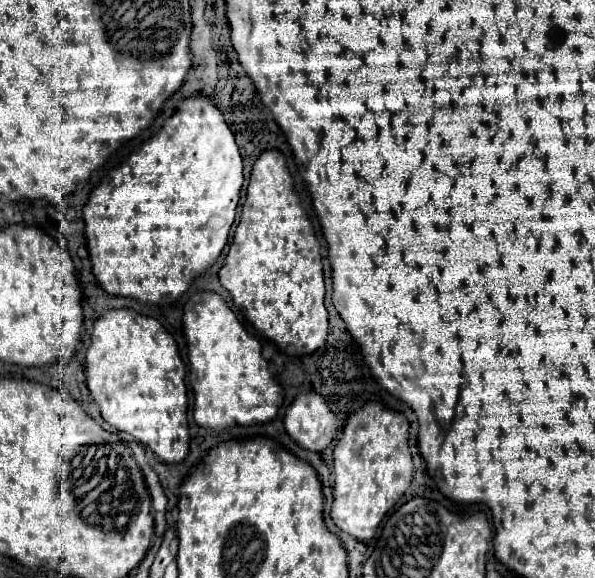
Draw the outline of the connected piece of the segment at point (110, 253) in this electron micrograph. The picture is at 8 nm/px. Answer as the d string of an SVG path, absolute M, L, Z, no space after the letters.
M201 94L185 98L181 102L181 106L177 108L177 112L165 120L165 126L161 128L159 134L155 134L151 140L147 140L137 152L133 152L119 168L113 168L103 184L99 188L93 190L93 194L89 196L89 202L83 210L83 218L85 218L85 236L87 236L87 250L91 256L91 264L93 264L93 274L99 282L99 286L111 294L111 296L125 296L125 298L133 298L139 300L141 304L157 304L157 306L171 306L179 300L181 294L185 294L191 286L191 282L201 276L209 266L213 266L219 258L219 254L223 252L223 246L227 244L229 238L229 228L235 220L235 208L239 202L239 190L243 184L243 160L239 154L239 148L235 144L233 132L229 130L229 126L223 120L223 112L219 108L213 106L211 98L203 98Z

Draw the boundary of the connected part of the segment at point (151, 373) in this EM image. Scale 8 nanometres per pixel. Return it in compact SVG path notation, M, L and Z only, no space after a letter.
M109 310L95 320L93 342L87 350L87 388L97 402L101 416L115 430L131 434L139 444L153 450L165 464L181 464L189 454L189 424L187 424L187 388L185 364L177 352L173 336L155 320L133 310Z

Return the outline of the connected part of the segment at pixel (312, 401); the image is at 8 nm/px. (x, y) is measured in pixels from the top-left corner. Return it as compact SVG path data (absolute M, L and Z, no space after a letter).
M317 392L299 394L285 414L287 434L311 452L323 452L337 436L339 422Z

